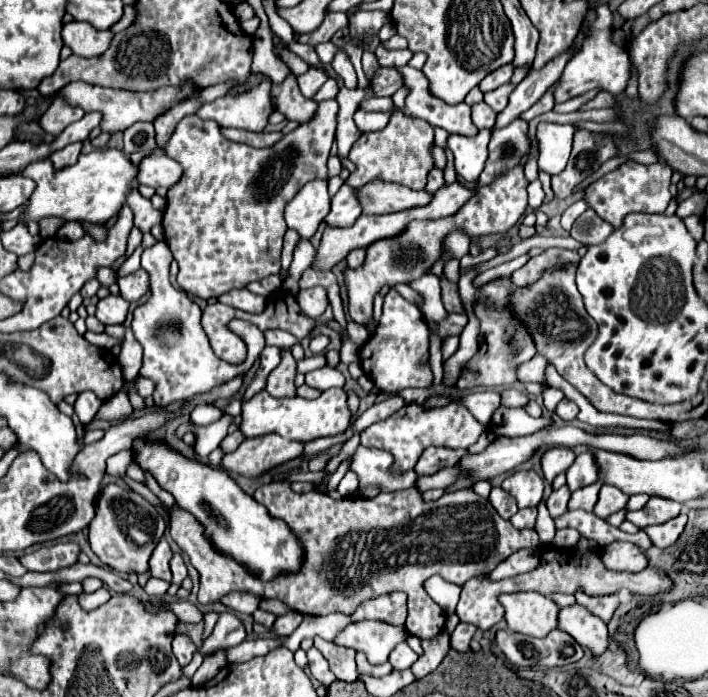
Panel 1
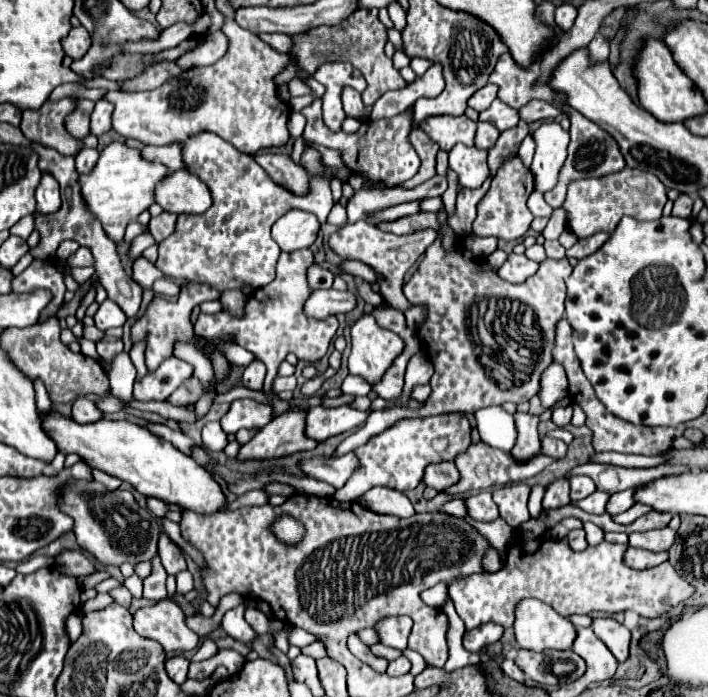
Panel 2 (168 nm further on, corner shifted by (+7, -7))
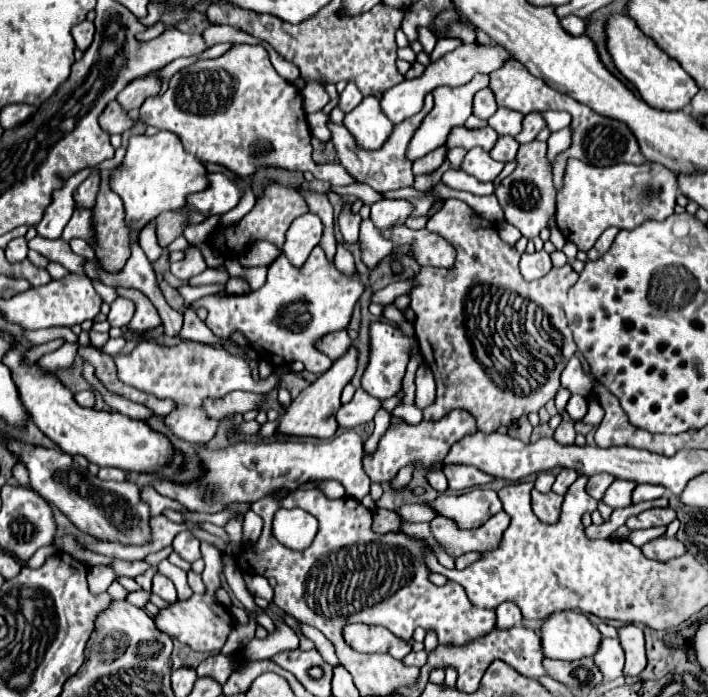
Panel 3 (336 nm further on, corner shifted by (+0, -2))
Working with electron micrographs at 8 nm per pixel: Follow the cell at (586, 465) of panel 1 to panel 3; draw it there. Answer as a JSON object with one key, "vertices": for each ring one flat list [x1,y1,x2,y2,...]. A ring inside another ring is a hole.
{"vertices":[[595,474,587,480,587,494,593,496,595,500,601,500,603,492,607,490,607,486,613,482,615,478,609,476,609,474]]}

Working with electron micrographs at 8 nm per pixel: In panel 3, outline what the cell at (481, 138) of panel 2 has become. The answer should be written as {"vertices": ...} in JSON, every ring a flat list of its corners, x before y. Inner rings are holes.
{"vertices":[[499,136,489,154,491,154,491,158,495,158,495,160,509,162,509,160,515,160,517,148,519,148,519,142,517,142,513,136]]}

